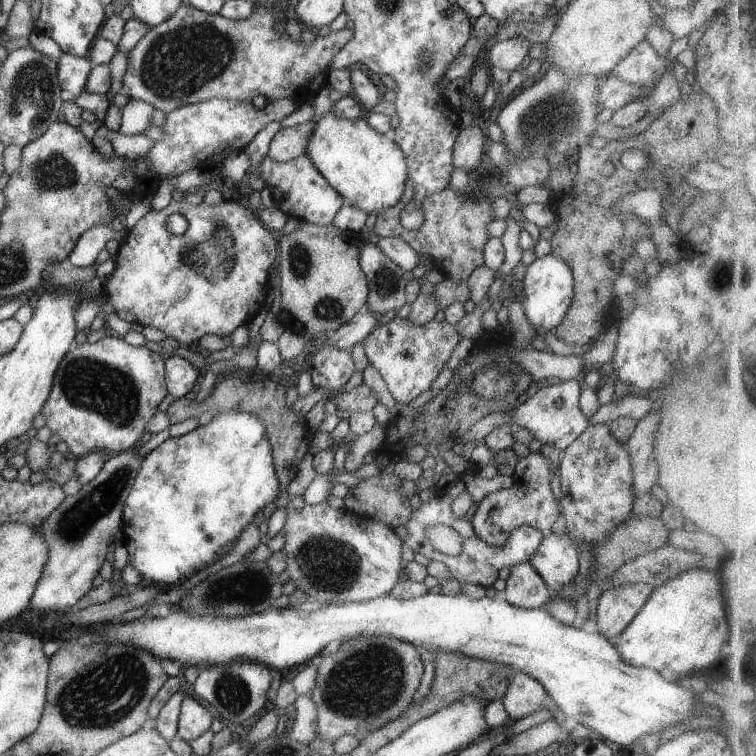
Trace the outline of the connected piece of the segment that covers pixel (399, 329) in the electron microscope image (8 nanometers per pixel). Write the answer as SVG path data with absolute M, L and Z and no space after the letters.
M440 315L430 320L429 323L421 325L415 325L409 323L408 319L396 317L382 326L378 325L366 338L361 340L361 343L368 362L381 374L393 398L398 404L404 404L412 402L419 394L430 389L432 382L438 378L438 374L442 372L444 364L448 362L462 338L457 326L446 322Z

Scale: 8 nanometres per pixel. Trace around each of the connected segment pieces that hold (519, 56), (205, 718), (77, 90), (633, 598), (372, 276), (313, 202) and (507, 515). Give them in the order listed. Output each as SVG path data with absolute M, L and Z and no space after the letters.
M517 36L510 40L496 41L488 52L490 67L503 68L510 73L518 70L527 63L530 46L526 38Z
M189 695L184 697L181 704L181 713L177 722L178 739L190 742L202 736L204 732L210 729L212 724L210 712Z
M63 53L57 62L57 79L66 97L85 94L88 75L94 67L86 57Z
M635 584L615 585L604 591L595 610L598 633L607 639L618 636L642 610L653 589L650 585Z
M362 242L359 263L369 286L366 307L381 316L406 304L404 271L390 260L376 244Z
M305 154L285 163L279 163L266 156L262 159L259 175L271 190L274 201L290 217L319 225L333 222L338 210L347 204L342 195L334 190L328 181L318 172L312 161Z
M531 452L528 456L520 457L515 466L516 474L512 475L514 484L509 489L487 494L473 515L473 527L478 538L495 547L500 544L506 534L515 528L527 525L548 532L558 520L560 514L559 504L554 498L550 487L550 462L540 453Z

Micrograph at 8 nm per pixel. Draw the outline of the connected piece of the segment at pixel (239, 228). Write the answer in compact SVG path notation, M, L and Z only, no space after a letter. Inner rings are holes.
M185 197L180 198L180 200L172 199L165 209L150 209L132 228L127 229L126 235L120 242L116 255L114 255L115 269L107 279L104 279L102 292L106 299L107 310L126 310L126 312L134 314L136 322L144 327L151 326L162 330L166 338L172 336L178 340L181 346L195 348L204 334L218 334L218 336L232 334L241 324L248 324L258 312L268 310L267 298L270 292L268 268L277 262L278 256L278 236L273 231L268 230L261 223L256 211L241 200L226 199L216 205L209 205L202 200L200 204L192 205L186 201ZM172 213L181 214L188 220L188 230L183 235L170 234L165 228L164 216L168 218Z

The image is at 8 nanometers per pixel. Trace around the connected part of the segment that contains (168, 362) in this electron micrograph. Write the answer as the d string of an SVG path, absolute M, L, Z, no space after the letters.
M169 355L165 359L165 383L167 391L177 399L188 394L196 380L198 380L199 370L179 355Z

